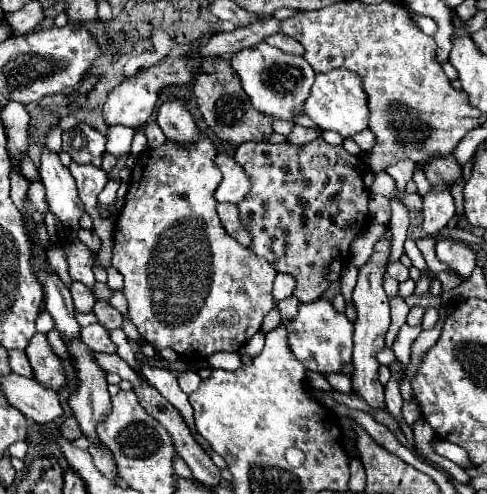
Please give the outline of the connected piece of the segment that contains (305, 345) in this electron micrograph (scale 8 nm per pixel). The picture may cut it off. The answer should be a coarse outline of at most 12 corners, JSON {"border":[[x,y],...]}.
{"border":[[328,298],[300,304],[288,348],[306,370],[352,364],[354,324]]}

